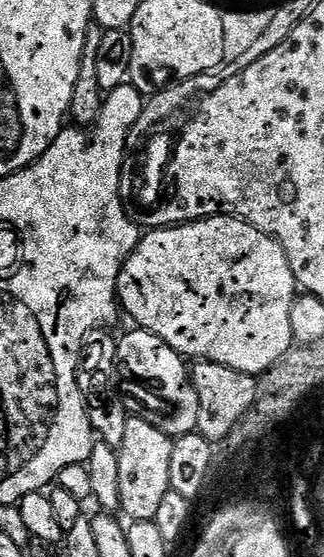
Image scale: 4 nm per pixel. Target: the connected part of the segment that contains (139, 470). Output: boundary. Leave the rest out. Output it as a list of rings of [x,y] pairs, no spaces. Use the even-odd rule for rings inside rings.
[[[131,417],[127,421],[127,433],[123,433],[123,445],[117,448],[119,457],[120,510],[126,511],[130,520],[151,519],[159,513],[159,504],[171,489],[171,449],[174,440],[156,422]]]

